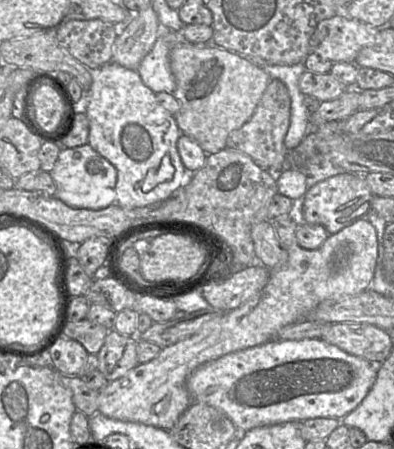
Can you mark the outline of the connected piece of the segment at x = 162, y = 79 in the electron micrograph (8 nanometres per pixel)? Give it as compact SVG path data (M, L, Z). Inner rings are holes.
M161 28L153 48L141 61L136 71L155 94L174 92L176 81L170 67L170 51L176 44L185 42L181 33Z

